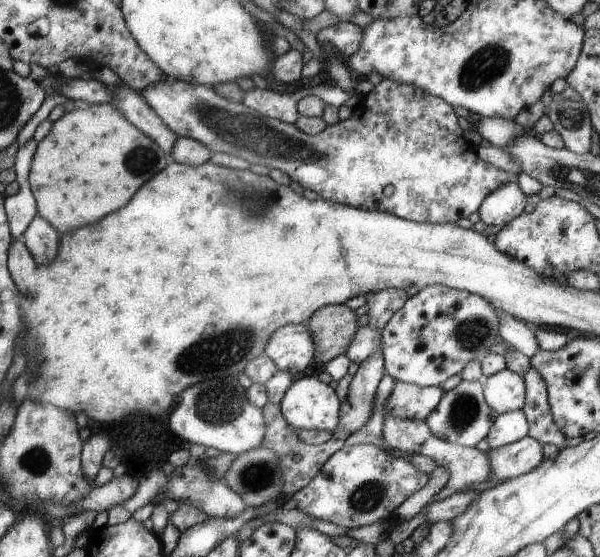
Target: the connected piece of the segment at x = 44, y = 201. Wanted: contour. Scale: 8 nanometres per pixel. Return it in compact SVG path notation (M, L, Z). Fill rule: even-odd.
M89 104L73 111L65 111L58 121L53 122L49 134L38 143L26 179L36 200L38 215L63 235L93 221L99 221L101 217L127 205L127 201L134 198L135 193L147 181L166 169L169 162L162 147L153 138L142 133L115 105Z

